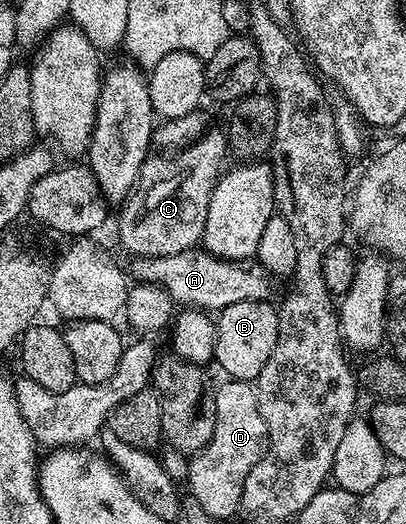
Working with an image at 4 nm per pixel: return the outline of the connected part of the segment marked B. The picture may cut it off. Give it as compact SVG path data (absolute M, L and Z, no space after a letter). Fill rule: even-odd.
M244 300L220 310L216 320L214 360L232 380L252 382L274 351L278 338L278 308L269 301Z

